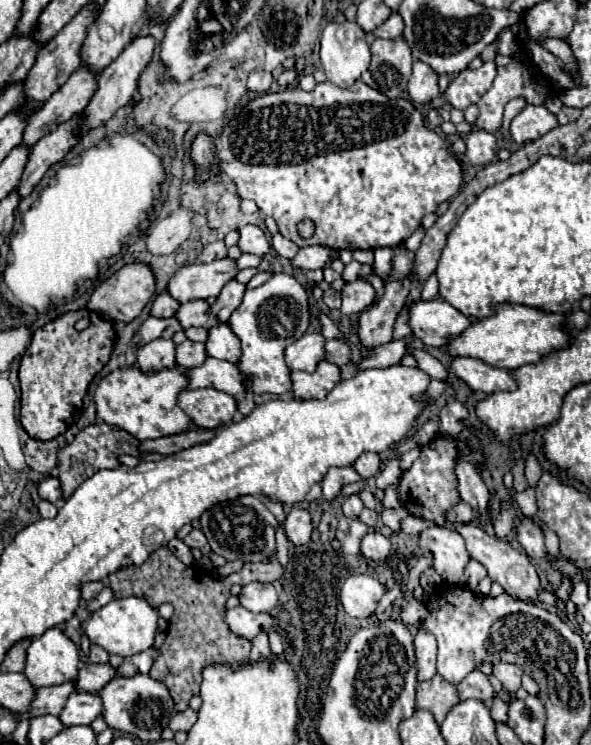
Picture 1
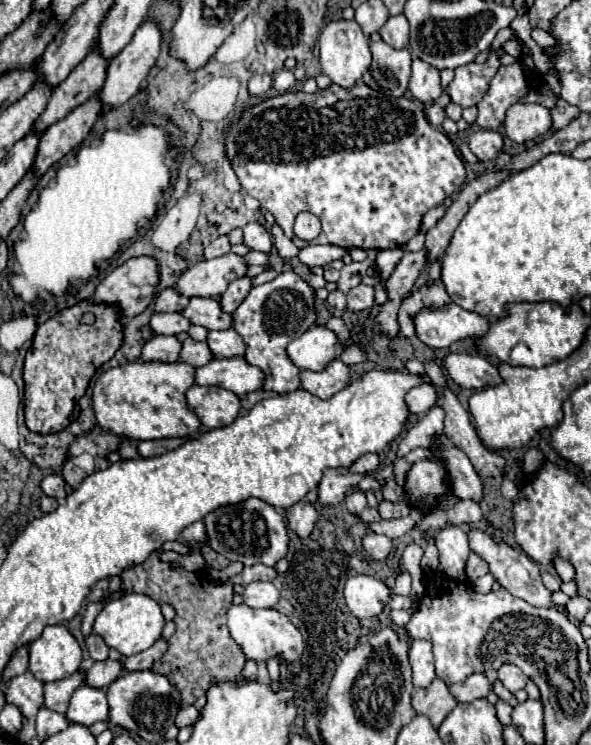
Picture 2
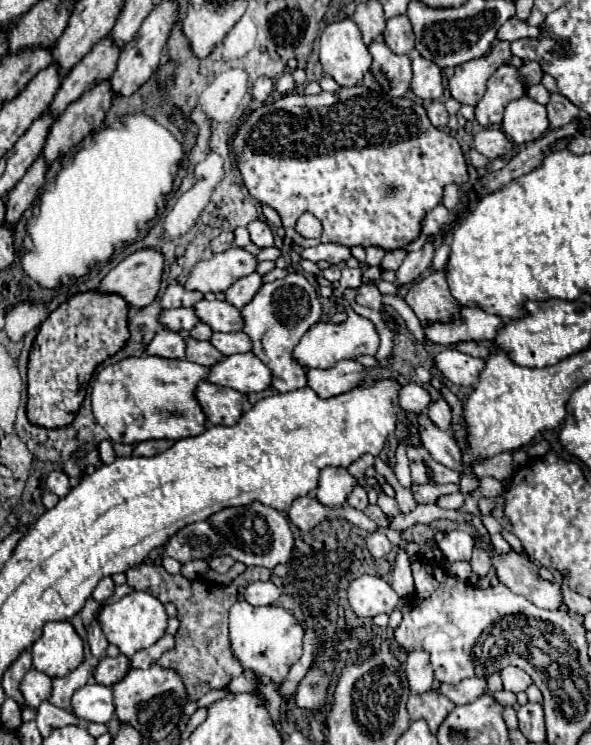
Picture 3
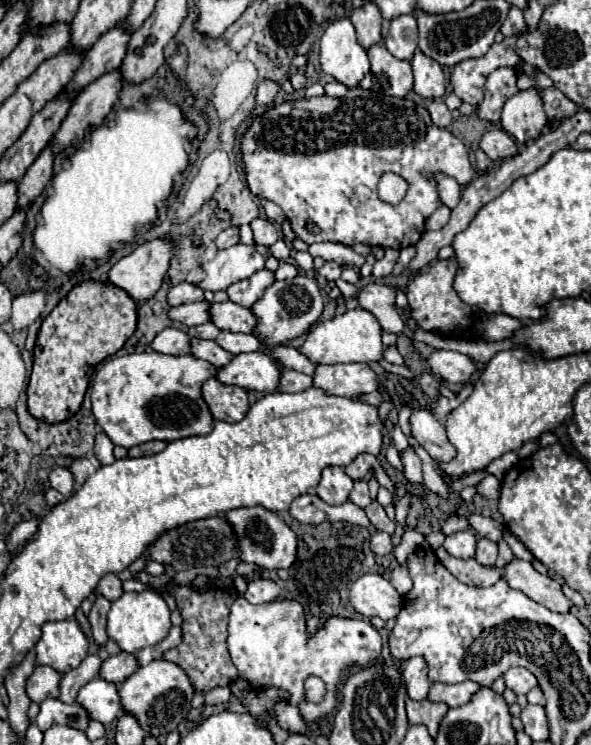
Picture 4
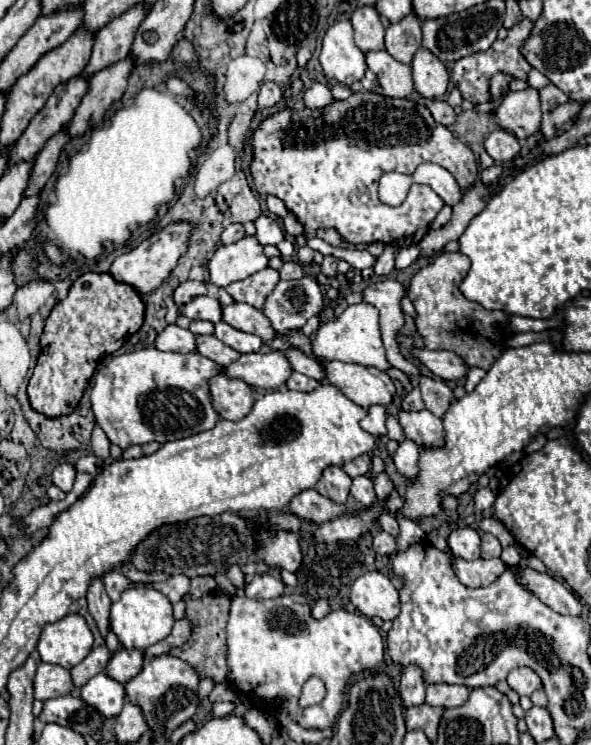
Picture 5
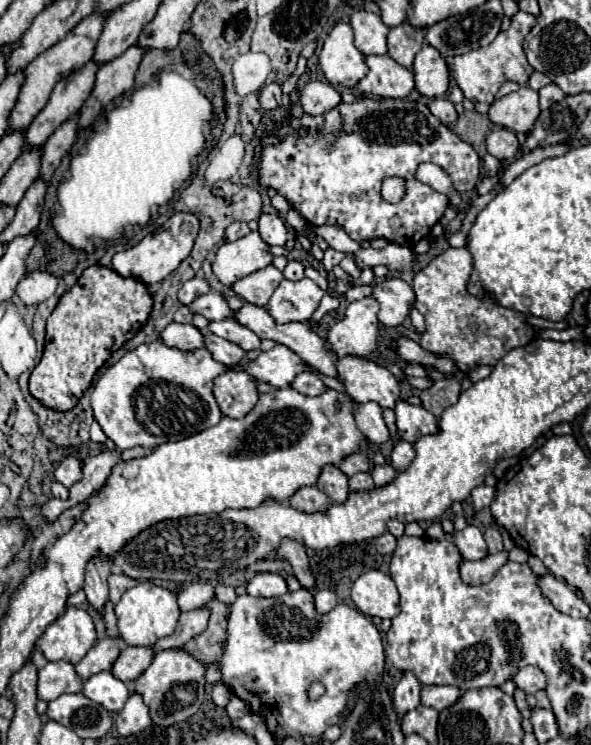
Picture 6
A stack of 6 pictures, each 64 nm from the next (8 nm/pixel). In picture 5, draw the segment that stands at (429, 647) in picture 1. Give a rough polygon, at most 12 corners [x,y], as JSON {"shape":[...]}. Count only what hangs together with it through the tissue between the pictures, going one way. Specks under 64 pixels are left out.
{"shape":[[420,666],[404,668],[400,696],[404,706],[424,702],[426,682]]}

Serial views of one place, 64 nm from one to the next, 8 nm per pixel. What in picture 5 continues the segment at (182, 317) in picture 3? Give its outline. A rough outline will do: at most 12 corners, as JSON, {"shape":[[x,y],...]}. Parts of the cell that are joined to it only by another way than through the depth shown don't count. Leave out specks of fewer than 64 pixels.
{"shape":[[210,296],[180,306],[188,320],[220,322],[220,302]]}

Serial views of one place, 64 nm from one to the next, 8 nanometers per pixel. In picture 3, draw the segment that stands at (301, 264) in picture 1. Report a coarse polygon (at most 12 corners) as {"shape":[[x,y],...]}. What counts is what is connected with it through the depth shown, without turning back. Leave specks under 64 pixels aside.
{"shape":[[318,244],[302,250],[310,262],[326,260],[330,264],[346,262],[350,248],[340,244]]}

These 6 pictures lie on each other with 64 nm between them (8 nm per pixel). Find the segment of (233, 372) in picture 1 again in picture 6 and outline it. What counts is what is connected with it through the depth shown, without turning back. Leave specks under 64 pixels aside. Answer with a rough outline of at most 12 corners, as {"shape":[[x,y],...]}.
{"shape":[[286,346],[260,352],[244,372],[288,388],[306,364]]}

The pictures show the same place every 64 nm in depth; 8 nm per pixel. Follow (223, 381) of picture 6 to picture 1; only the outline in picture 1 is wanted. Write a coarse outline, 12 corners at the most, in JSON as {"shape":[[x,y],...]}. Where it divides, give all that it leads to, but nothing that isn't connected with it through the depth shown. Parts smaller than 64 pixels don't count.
{"shape":[[214,388],[184,390],[178,406],[206,430],[228,424],[234,398]]}

